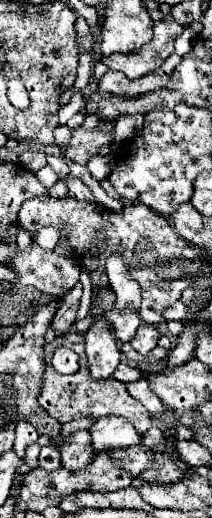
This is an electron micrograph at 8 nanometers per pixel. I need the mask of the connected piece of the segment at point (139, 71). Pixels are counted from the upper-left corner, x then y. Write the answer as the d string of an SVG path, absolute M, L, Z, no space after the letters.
M155 21L153 23L153 39L143 45L137 53L123 55L115 53L111 57L101 57L111 69L125 73L129 79L139 79L151 71L155 71L163 59L173 53L173 43L177 35L183 33L183 25L177 21Z

